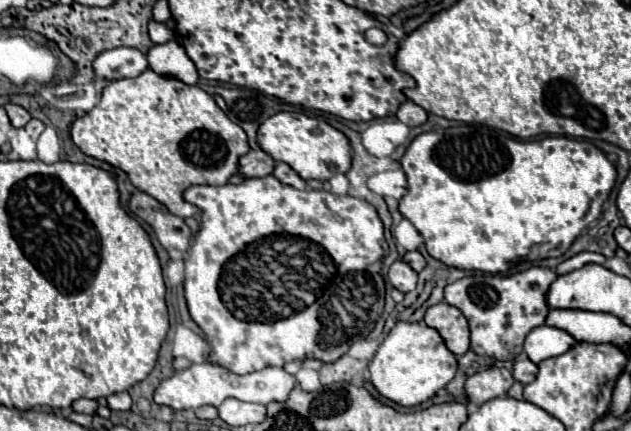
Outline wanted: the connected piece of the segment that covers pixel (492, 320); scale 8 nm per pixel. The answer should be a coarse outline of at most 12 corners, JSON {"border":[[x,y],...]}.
{"border":[[547,267],[445,287],[471,349],[515,359],[545,323]]}

